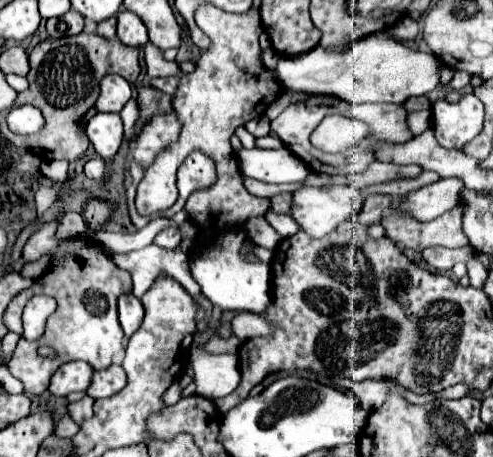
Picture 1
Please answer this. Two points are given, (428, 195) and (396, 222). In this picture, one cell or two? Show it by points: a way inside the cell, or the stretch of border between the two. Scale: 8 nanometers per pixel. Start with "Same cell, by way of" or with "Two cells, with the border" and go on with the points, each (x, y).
Two cells, with the border (406, 196), (406, 201), (400, 205), (399, 209), (402, 213), (413, 216), (419, 222), (433, 221), (461, 203)

